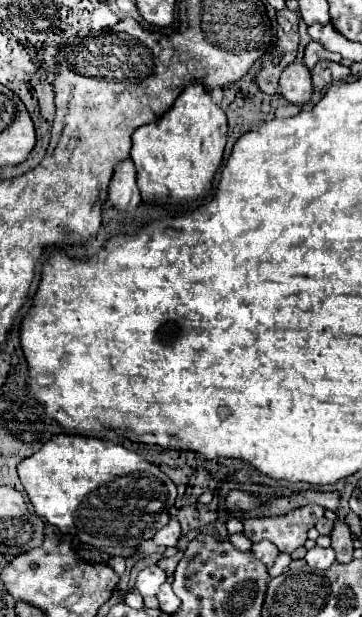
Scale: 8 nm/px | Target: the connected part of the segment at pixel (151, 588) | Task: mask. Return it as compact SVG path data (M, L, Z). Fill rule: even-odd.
M150 565L138 573L136 589L140 591L140 595L156 595L164 581L166 581L166 573L158 565Z

